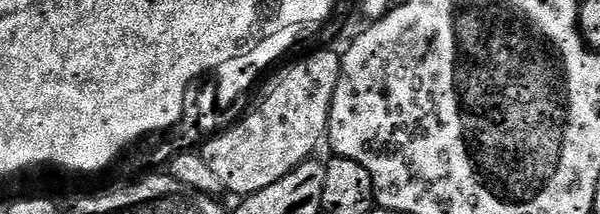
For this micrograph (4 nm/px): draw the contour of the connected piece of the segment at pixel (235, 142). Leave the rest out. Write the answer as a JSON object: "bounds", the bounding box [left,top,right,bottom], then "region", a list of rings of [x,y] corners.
{"bounds":[200,47,341,198],"region":[[[324,47],[305,57],[265,98],[261,101],[258,109],[250,108],[241,118],[239,127],[229,127],[218,132],[217,137],[206,140],[200,150],[201,158],[211,167],[215,179],[219,179],[222,190],[230,189],[238,193],[238,198],[250,197],[252,193],[263,191],[263,187],[271,187],[271,183],[279,183],[283,175],[295,171],[305,161],[314,156],[317,144],[322,144],[329,128],[329,112],[331,111],[331,99],[335,95],[335,87],[339,83],[341,74],[341,53],[329,47]]]}

